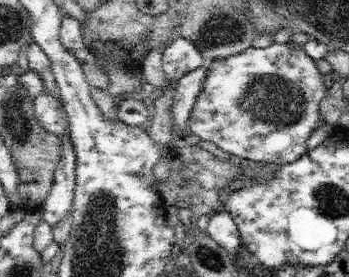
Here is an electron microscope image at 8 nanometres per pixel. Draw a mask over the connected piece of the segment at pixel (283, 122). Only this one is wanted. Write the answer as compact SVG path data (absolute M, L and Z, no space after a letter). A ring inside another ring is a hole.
M273 41L271 45L265 48L251 46L245 49L245 51L241 51L241 53L215 60L206 71L203 91L197 96L193 109L191 109L188 121L190 132L198 135L200 139L214 143L219 149L223 150L223 152L237 155L237 157L243 159L277 165L297 161L304 153L308 152L306 146L307 140L311 133L313 133L321 123L320 101L323 101L323 97L325 97L327 93L325 84L323 84L323 76L324 75L317 69L316 60L305 53L304 46L292 41L289 43L277 43Z

